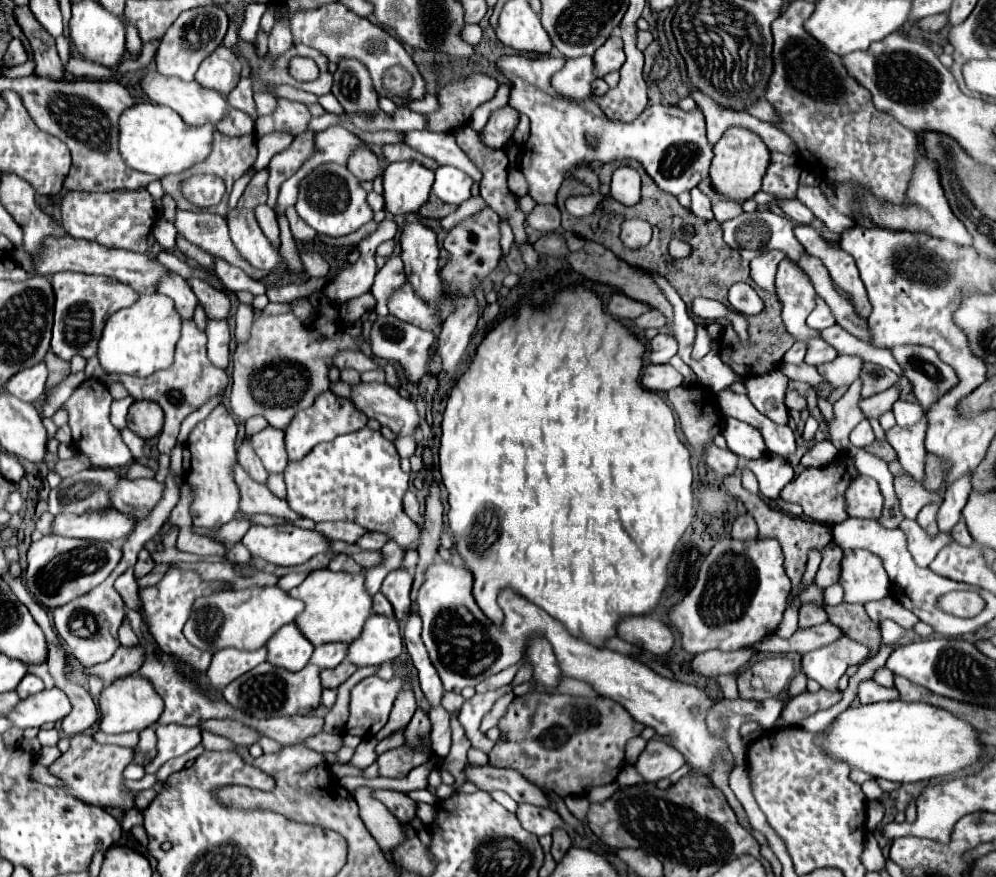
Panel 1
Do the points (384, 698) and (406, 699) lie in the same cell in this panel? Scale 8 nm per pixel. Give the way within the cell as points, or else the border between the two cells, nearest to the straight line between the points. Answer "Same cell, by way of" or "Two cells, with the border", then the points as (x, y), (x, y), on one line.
Two cells, with the border (374, 737), (387, 724), (395, 701), (399, 698), (399, 695), (406, 688)

